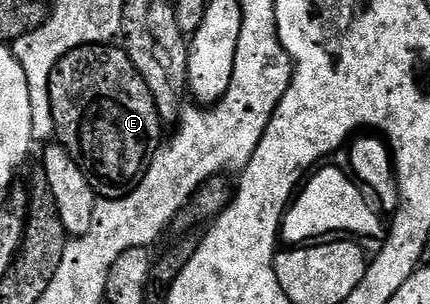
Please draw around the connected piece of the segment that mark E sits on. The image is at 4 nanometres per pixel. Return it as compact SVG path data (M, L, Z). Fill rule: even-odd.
M111 42L82 44L55 63L47 84L47 95L51 97L51 113L58 143L71 155L73 162L77 162L91 187L103 198L124 195L136 183L137 177L147 167L147 161L161 144L161 121L153 94L149 86L145 86L145 78L141 78L129 54L122 46Z

